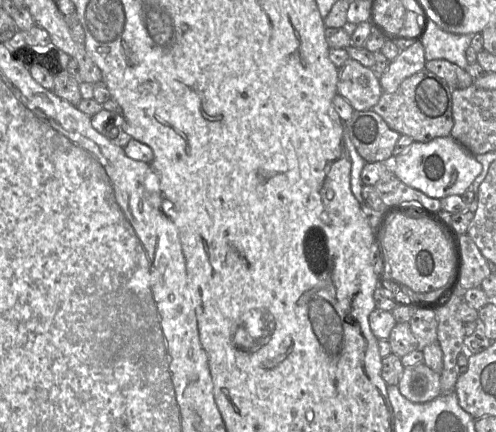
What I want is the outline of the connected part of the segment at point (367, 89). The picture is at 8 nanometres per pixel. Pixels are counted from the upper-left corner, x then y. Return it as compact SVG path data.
M349 58L339 68L338 94L344 97L354 110L370 110L383 94L379 78L372 68Z

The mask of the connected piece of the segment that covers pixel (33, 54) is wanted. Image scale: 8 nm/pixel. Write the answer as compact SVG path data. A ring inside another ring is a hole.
M25 46L22 51L15 52L16 59L24 66L41 66L54 75L69 75L67 64L71 58L67 53L56 47L29 47Z

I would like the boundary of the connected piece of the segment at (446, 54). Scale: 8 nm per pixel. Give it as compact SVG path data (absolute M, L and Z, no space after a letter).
M428 20L426 33L421 41L425 49L426 62L445 59L466 70L466 50L471 46L475 34L454 34L441 29L434 21Z

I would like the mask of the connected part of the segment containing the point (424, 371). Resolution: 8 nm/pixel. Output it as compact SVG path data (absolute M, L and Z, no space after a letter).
M425 363L404 367L397 386L401 394L413 403L429 402L442 394L440 374Z

